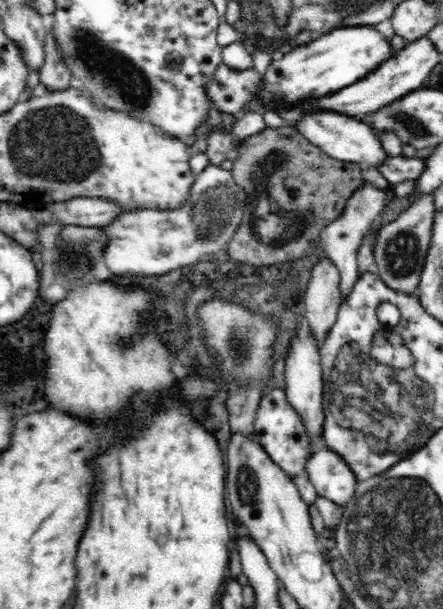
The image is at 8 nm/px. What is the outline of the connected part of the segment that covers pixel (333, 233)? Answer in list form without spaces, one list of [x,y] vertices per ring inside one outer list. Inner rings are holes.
[[[369,182],[363,183],[347,199],[343,213],[332,222],[329,222],[320,233],[320,244],[327,252],[328,257],[339,268],[341,278],[340,291],[344,298],[349,292],[353,291],[353,285],[360,276],[358,270],[358,249],[362,244],[363,238],[367,235],[367,230],[375,227],[379,220],[379,213],[388,203],[390,197],[389,190],[374,187]]]

